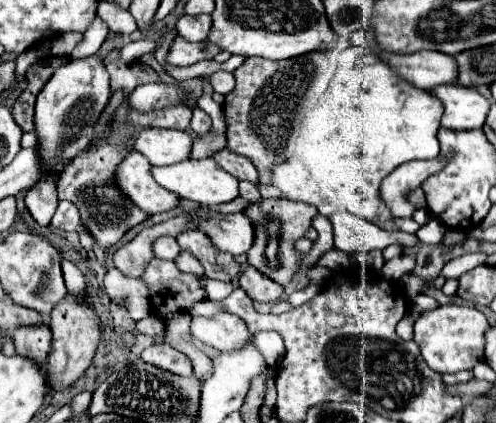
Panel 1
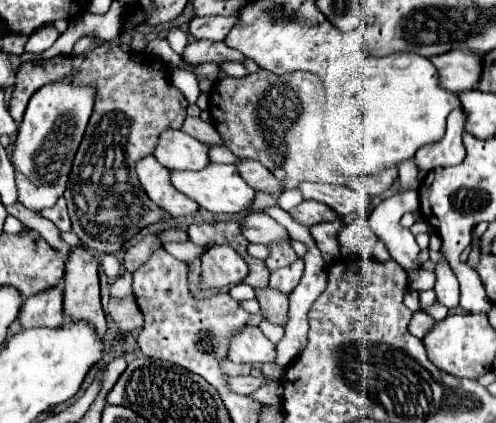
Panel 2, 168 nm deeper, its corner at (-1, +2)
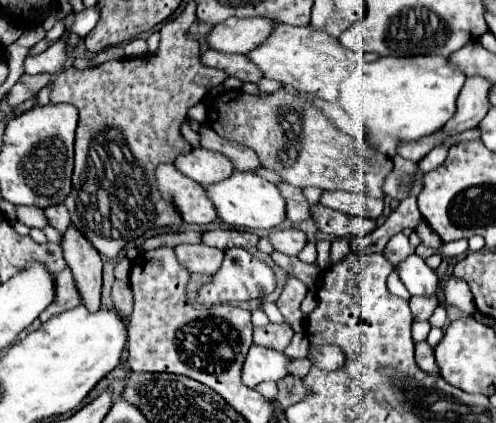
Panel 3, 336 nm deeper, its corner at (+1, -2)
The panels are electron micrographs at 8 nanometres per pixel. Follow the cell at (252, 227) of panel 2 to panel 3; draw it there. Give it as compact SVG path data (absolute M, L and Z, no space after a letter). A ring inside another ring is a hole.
M290 227L290 229L272 231L270 241L276 251L282 251L284 255L298 255L304 249L304 245L308 243L308 237L304 231Z

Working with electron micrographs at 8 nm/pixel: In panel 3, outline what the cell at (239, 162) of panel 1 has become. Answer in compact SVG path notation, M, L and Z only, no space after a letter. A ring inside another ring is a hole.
M282 183L278 185L282 189L282 195L286 197L286 209L288 209L288 219L292 223L300 223L300 221L306 221L310 219L310 211L312 211L312 205L306 201L302 189L294 187L294 185L288 185L288 183Z

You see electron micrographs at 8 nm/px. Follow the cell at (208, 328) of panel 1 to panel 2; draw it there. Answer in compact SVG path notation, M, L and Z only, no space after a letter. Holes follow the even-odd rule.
M244 325L232 333L228 343L228 359L234 363L272 363L276 357L274 343L264 337L260 327Z

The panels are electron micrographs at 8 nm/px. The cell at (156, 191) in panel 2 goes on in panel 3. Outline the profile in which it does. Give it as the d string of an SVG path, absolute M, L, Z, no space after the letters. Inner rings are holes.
M158 165L156 177L162 197L174 201L174 207L182 213L188 225L206 225L218 217L214 203L206 195L206 189L182 175L174 165Z

